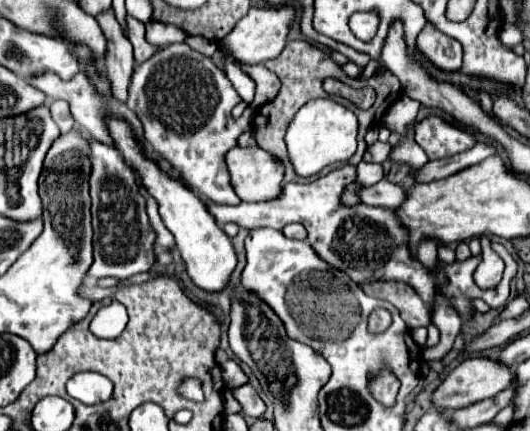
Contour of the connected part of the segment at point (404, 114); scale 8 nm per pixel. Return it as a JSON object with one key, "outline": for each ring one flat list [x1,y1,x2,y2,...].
{"outline":[[403,94,403,96,385,112,383,122,387,124,389,130,397,130,397,132,405,134,405,126,415,120,419,106,421,106,421,104,419,104,417,100,409,100,409,98]]}

